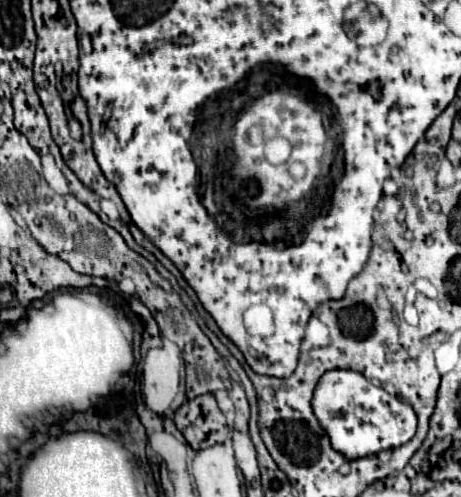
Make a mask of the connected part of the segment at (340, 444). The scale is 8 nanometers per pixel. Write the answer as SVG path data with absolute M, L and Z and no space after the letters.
M332 369L320 377L312 397L312 411L316 419L320 419L324 431L328 431L332 447L346 459L360 459L384 449L396 449L408 443L416 433L414 409L352 369Z

